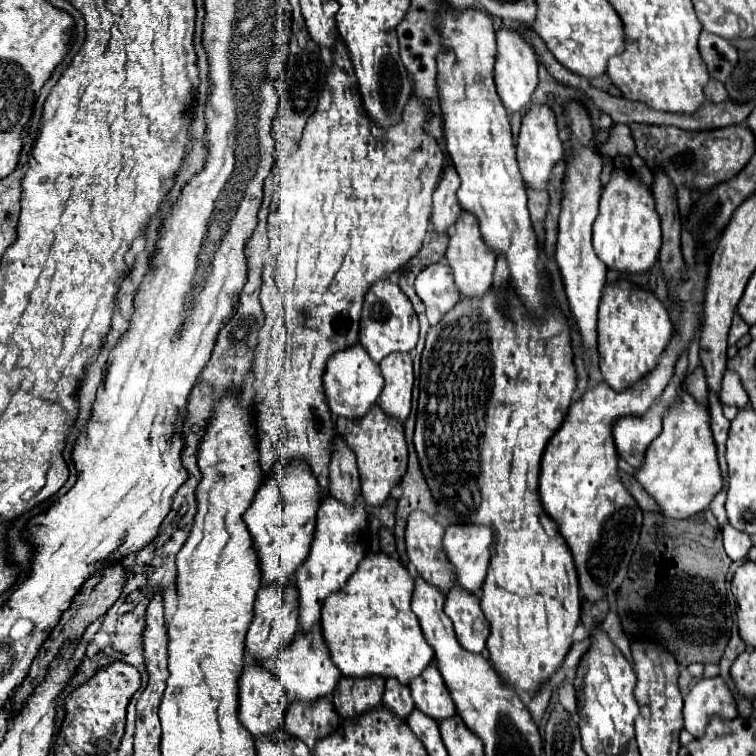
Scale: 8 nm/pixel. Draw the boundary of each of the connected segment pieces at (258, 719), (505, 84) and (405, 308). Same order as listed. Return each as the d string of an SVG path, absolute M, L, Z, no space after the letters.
M255 662L243 668L243 674L239 676L239 720L255 738L275 734L283 724L287 706L287 694L283 690L283 684L275 678L275 674L271 674L263 666L255 666Z
M511 28L497 30L497 56L495 56L495 84L503 106L513 114L523 110L531 102L531 94L537 88L537 56L533 46Z
M389 278L371 284L371 290L365 294L363 312L361 312L361 328L359 342L365 346L373 362L381 362L391 352L411 352L419 338L419 322L417 314L409 302L409 298L401 292L397 284Z

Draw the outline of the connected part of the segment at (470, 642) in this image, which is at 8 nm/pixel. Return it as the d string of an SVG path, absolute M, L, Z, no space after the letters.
M453 586L445 596L445 614L455 626L459 644L469 652L481 652L489 638L489 622L481 610L479 598Z

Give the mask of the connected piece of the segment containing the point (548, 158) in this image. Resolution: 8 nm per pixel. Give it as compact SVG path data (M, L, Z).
M533 104L521 120L521 130L517 138L517 162L525 184L537 190L545 190L551 176L551 168L561 158L563 158L563 142L559 140L553 110L547 104Z

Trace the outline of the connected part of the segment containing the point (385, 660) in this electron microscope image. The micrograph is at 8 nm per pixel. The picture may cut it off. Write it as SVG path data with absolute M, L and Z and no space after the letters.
M383 552L367 554L359 570L351 574L339 594L331 594L323 604L321 628L329 646L331 660L343 676L395 676L409 684L433 660L433 648L427 644L419 620L411 610L415 580L407 566Z

